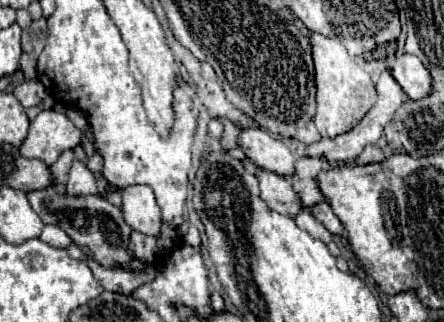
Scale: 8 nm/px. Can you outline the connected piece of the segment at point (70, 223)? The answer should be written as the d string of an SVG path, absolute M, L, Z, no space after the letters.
M54 185L38 191L28 193L28 201L32 209L38 213L42 223L64 227L66 235L94 261L98 261L102 267L118 267L120 263L126 263L132 259L128 253L128 237L130 227L122 219L122 209L114 207L108 199L94 195L94 197L70 197L60 195Z

